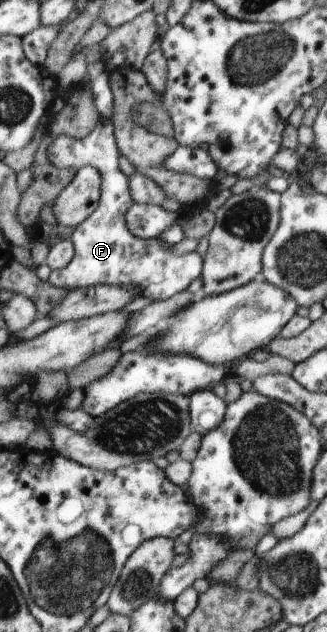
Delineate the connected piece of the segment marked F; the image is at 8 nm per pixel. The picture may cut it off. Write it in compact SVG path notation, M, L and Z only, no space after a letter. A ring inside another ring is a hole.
M108 118L98 121L98 125L88 137L76 138L62 135L48 145L49 160L58 169L81 168L90 164L102 174L101 196L98 207L76 226L70 241L76 246L76 255L66 268L52 270L48 283L69 291L74 288L86 288L92 285L136 285L140 297L154 301L164 301L187 289L188 285L203 272L204 259L198 252L178 255L170 251L170 244L162 239L138 239L130 233L126 225L126 212L132 207L133 196L130 193L129 178L120 170L113 121Z

